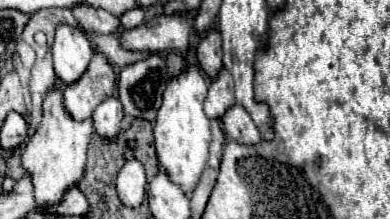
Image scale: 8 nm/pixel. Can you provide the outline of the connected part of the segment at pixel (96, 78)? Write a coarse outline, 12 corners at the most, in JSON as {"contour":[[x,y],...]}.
{"contour":[[93,51],[81,79],[63,89],[73,119],[87,119],[115,95],[109,57]]}

